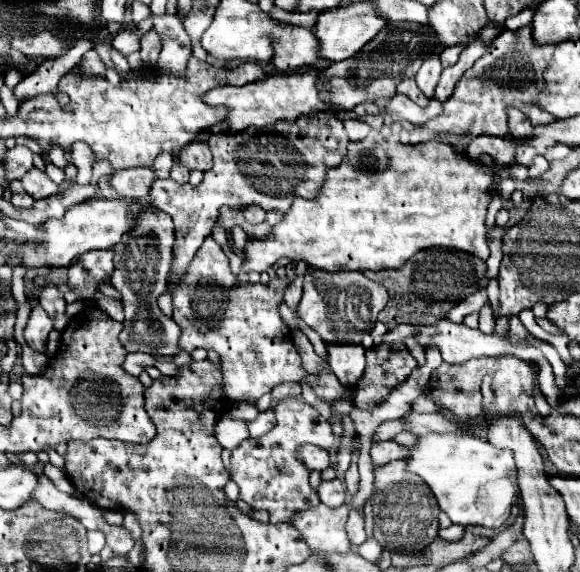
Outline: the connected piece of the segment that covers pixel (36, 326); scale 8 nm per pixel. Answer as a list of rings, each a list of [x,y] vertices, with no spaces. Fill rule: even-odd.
[[[36,304],[30,312],[30,320],[26,324],[26,330],[24,330],[24,338],[26,338],[26,344],[30,348],[34,348],[36,352],[44,352],[44,346],[46,346],[46,340],[48,340],[48,334],[54,330],[54,320],[44,312],[44,308],[40,304]]]

